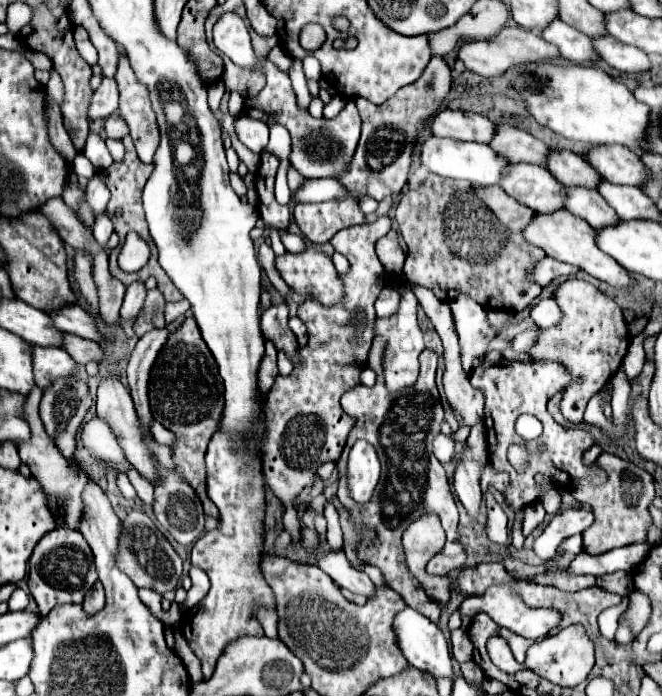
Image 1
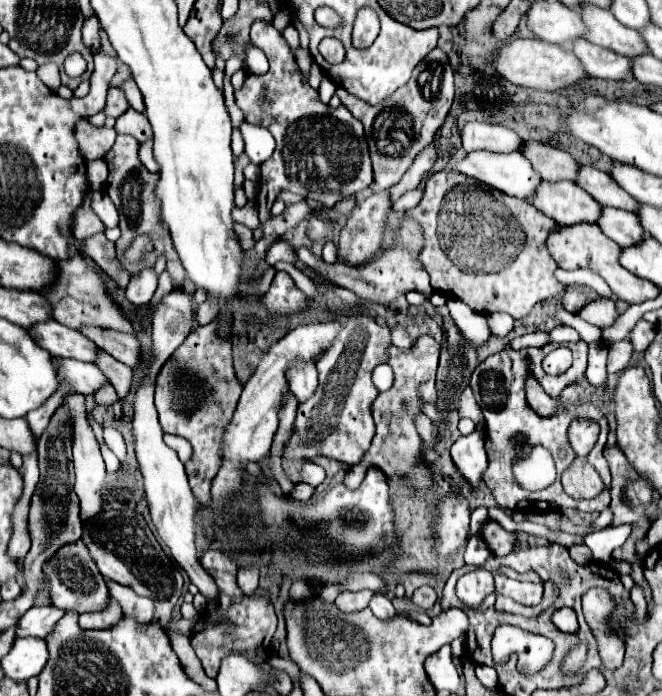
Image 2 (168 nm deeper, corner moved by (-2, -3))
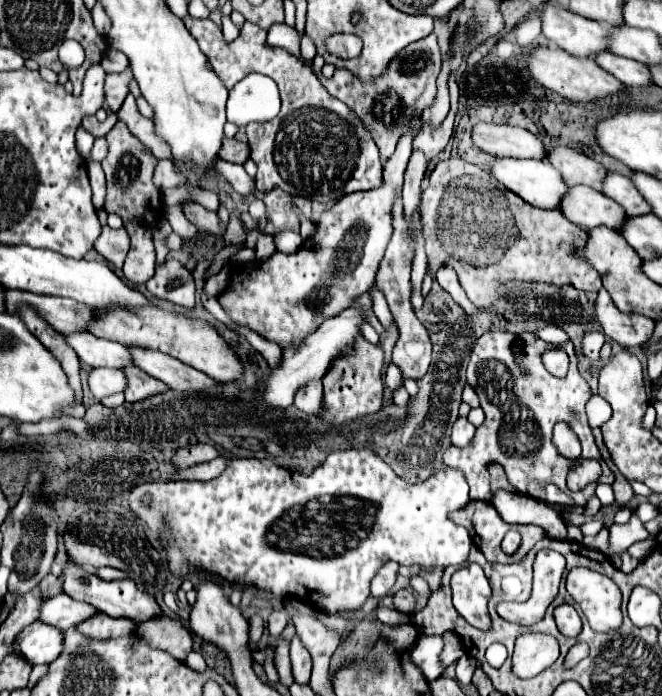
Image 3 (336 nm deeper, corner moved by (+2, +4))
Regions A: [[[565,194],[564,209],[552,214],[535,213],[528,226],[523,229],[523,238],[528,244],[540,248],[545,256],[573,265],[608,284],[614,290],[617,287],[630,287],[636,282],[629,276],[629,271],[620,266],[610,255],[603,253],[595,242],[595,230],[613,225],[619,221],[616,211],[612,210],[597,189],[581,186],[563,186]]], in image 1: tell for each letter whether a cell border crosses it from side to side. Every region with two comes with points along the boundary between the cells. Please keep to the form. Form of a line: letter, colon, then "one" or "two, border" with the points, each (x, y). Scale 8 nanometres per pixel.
A: two, border (564, 209), (583, 218), (595, 229)

